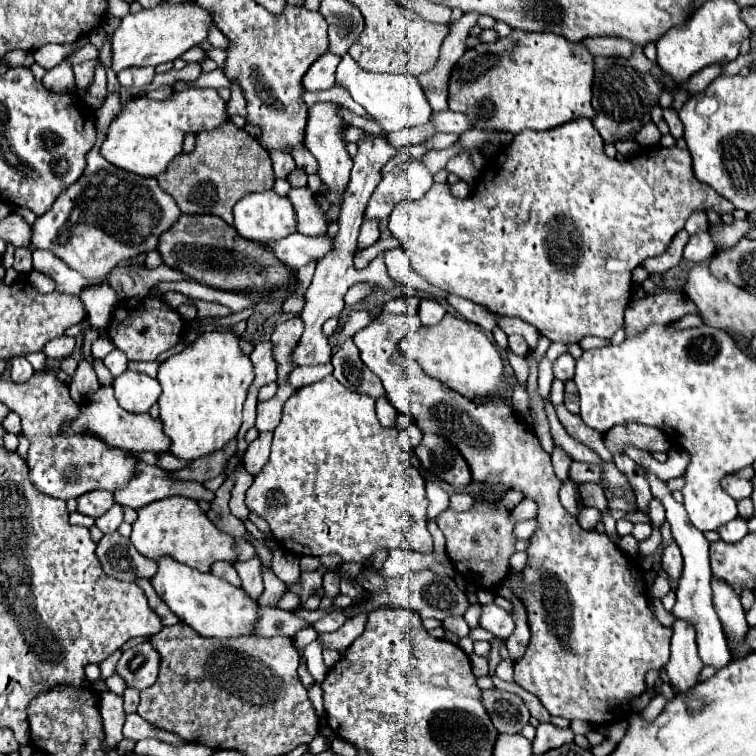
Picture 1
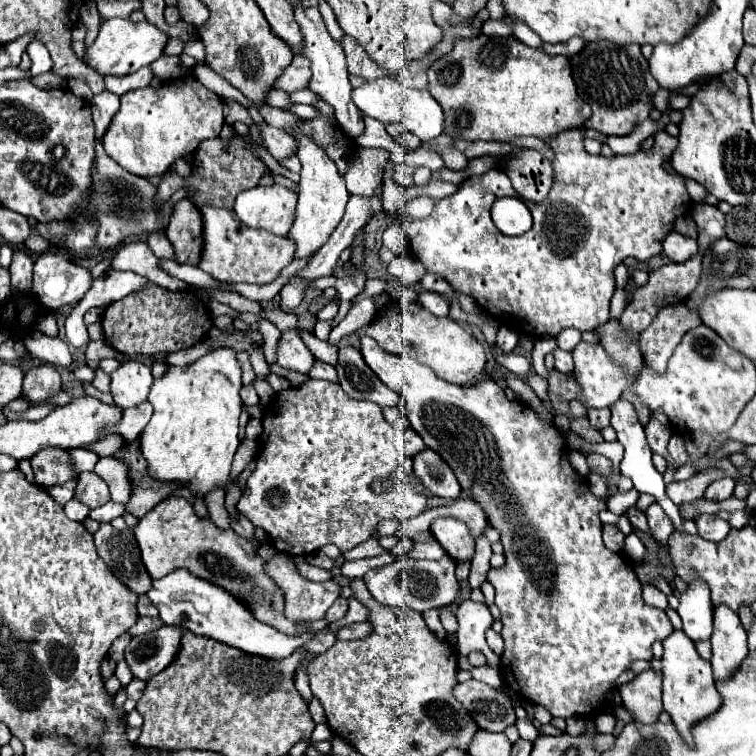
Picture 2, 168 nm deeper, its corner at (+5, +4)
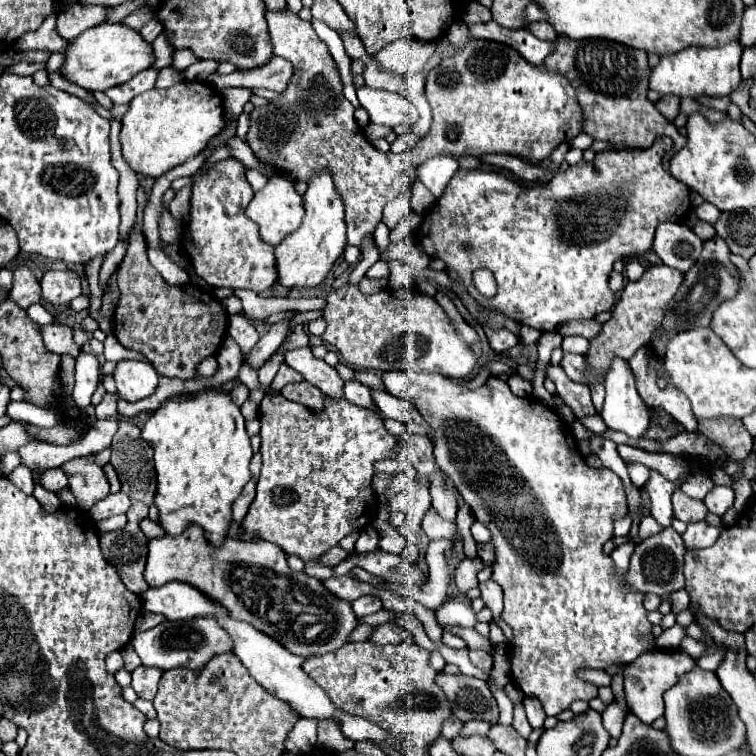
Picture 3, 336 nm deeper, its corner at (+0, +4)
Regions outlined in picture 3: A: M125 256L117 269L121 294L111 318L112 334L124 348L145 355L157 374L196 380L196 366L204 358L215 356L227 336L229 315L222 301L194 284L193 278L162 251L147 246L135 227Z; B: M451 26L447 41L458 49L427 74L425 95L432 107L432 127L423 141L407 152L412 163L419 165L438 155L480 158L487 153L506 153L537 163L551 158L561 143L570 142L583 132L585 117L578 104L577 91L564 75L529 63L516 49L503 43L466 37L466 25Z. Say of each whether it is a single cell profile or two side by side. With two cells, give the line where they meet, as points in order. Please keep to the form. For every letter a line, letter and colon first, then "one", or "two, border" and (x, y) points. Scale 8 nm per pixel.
A: two, border (147, 246), (146, 255), (149, 262), (169, 284), (181, 285), (192, 281)
B: one

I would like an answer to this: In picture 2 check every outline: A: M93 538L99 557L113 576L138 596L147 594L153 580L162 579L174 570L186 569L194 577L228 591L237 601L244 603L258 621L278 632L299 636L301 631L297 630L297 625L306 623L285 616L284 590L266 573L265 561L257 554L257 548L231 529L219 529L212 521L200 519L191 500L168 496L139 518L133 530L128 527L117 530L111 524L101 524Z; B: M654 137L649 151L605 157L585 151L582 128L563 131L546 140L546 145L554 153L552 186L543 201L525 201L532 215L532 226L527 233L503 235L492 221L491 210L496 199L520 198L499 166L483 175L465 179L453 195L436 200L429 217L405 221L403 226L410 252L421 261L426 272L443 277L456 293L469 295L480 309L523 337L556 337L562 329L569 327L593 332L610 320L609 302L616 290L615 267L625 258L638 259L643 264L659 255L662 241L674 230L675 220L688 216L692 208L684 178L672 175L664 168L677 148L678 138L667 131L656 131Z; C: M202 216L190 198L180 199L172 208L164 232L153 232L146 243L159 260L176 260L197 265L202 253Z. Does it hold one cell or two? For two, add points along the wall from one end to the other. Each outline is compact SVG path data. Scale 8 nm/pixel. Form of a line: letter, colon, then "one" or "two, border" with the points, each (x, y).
A: two, border (133, 530), (142, 563), (152, 580)
B: one
C: two, border (164, 232), (172, 244), (175, 259)

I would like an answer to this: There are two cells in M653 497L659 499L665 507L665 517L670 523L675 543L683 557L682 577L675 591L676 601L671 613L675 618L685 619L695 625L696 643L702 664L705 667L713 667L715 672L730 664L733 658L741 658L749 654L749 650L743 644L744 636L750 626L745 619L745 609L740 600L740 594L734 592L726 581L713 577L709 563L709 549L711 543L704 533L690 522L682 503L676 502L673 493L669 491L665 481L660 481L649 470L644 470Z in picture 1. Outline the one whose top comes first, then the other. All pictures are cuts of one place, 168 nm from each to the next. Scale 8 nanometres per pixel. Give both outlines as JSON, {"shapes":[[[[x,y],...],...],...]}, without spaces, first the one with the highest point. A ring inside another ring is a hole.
{"shapes":[[[[644,470],[647,481],[649,481],[650,490],[653,497],[659,499],[665,507],[665,517],[668,523],[670,523],[672,533],[675,539],[675,543],[681,551],[683,557],[683,571],[682,577],[677,589],[675,591],[676,601],[674,608],[671,609],[671,613],[675,618],[685,619],[695,625],[696,629],[696,643],[698,647],[698,653],[702,664],[705,667],[713,667],[715,672],[721,671],[723,667],[730,664],[733,660],[733,651],[728,646],[728,640],[724,632],[724,628],[718,614],[713,607],[712,602],[712,571],[709,563],[709,549],[711,543],[705,537],[704,533],[690,522],[687,517],[687,512],[682,503],[676,502],[673,493],[669,491],[665,481],[660,481],[649,470]]],[[[712,576],[711,588],[713,607],[724,628],[728,646],[734,653],[733,658],[744,657],[749,654],[747,646],[743,644],[744,636],[751,628],[745,619],[740,594],[719,577]]]]}

